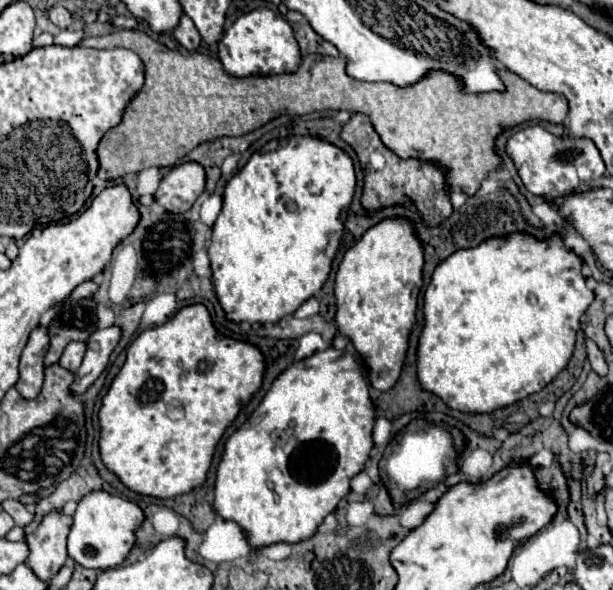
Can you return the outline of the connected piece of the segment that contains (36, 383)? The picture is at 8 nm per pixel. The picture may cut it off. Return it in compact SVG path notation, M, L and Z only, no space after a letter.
M36 328L30 334L30 340L22 352L20 378L16 382L16 390L22 398L30 400L40 394L44 380L44 354L48 350L48 334L44 328Z

